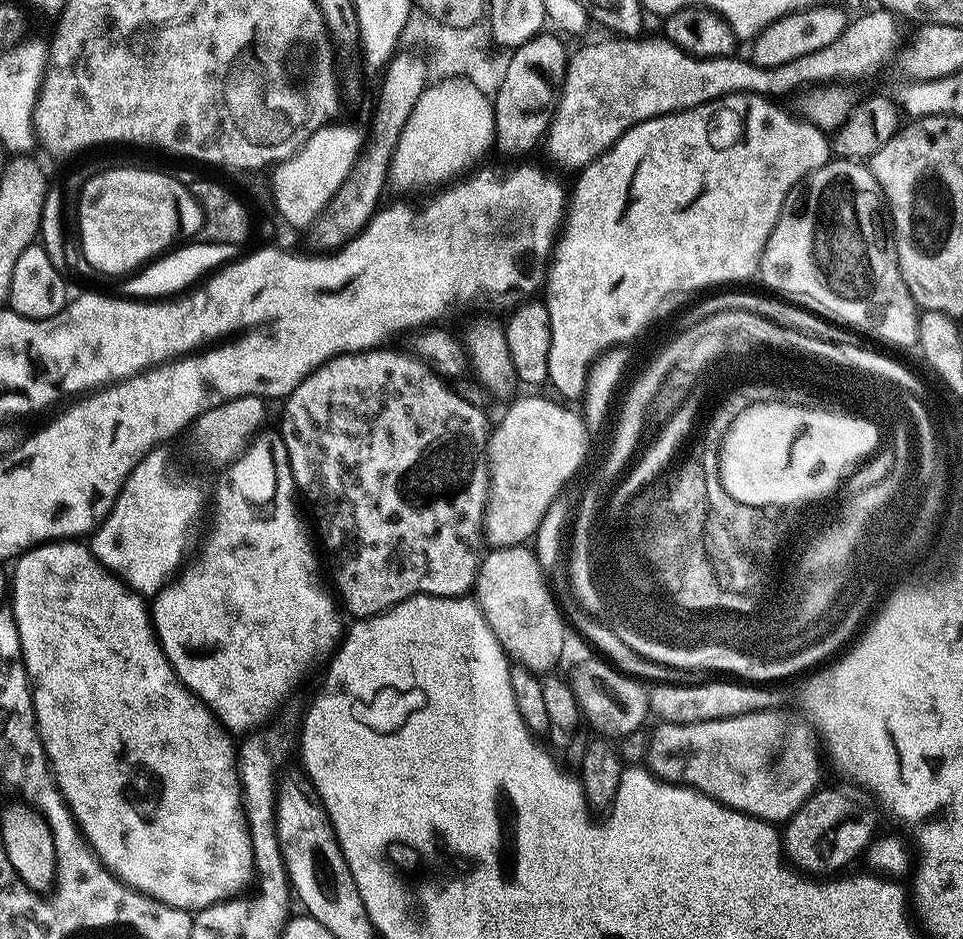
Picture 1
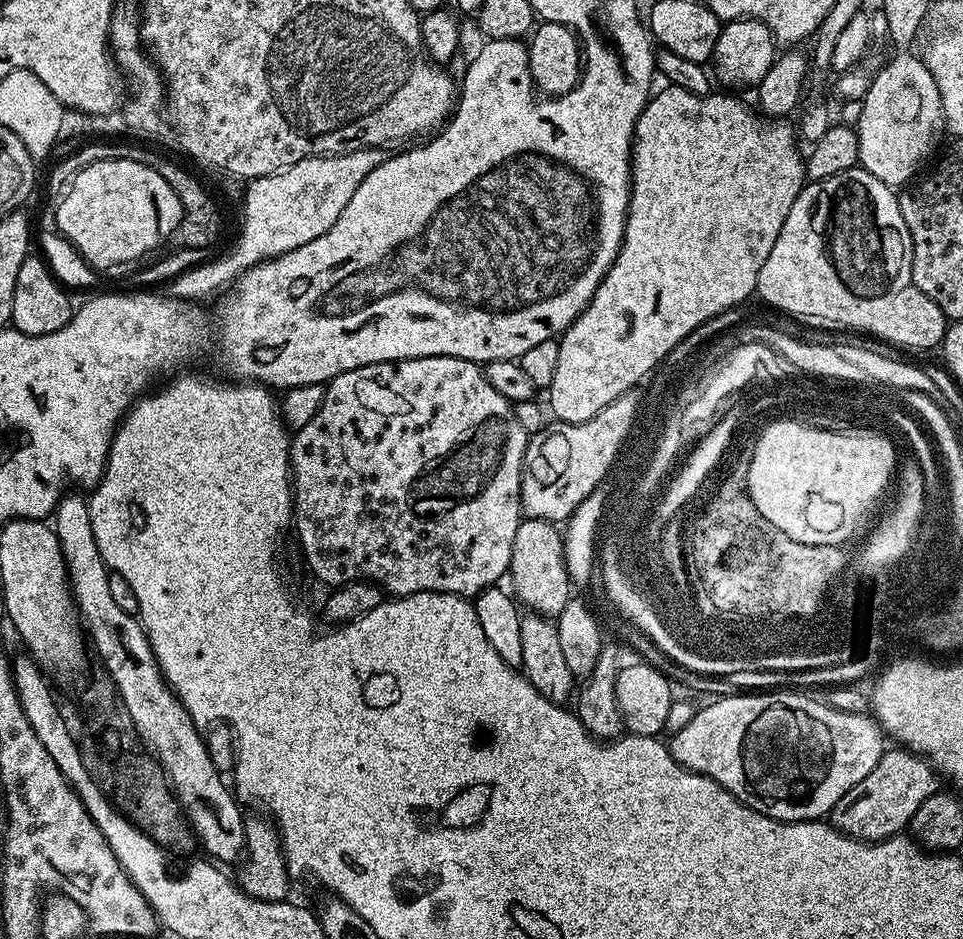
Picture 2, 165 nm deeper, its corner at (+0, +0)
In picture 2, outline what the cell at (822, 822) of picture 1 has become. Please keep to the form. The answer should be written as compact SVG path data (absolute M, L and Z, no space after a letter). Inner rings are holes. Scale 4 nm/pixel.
M887 749L878 765L832 808L828 818L836 831L865 842L899 835L911 823L914 811L918 810L922 802L930 794L939 791L938 774L926 760L908 749L893 749Z

